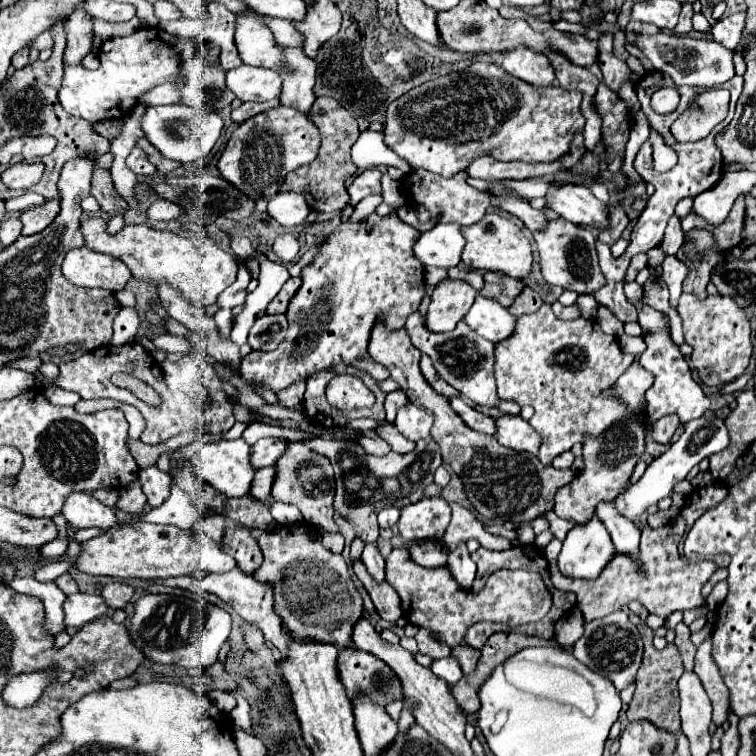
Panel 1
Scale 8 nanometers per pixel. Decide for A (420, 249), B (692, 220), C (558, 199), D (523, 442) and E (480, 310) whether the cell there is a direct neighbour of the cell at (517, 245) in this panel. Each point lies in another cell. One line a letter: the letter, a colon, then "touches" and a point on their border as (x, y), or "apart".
A: touches (464, 241)
B: apart
C: apart
D: apart
E: apart

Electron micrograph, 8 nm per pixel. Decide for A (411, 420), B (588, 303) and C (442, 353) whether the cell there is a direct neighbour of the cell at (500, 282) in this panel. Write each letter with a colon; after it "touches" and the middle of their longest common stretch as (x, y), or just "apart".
A: apart
B: apart
C: apart

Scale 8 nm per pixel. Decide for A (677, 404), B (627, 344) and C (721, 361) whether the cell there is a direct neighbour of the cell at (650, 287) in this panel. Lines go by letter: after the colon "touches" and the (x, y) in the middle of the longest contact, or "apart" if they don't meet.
A: touches (653, 307)
B: apart
C: touches (679, 316)

